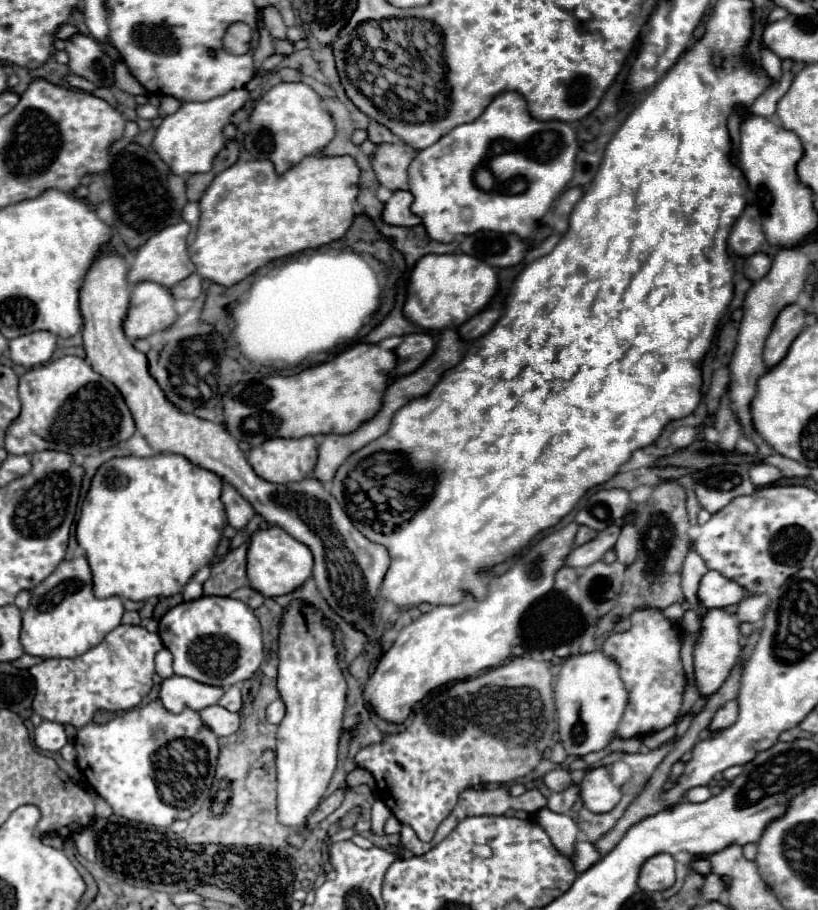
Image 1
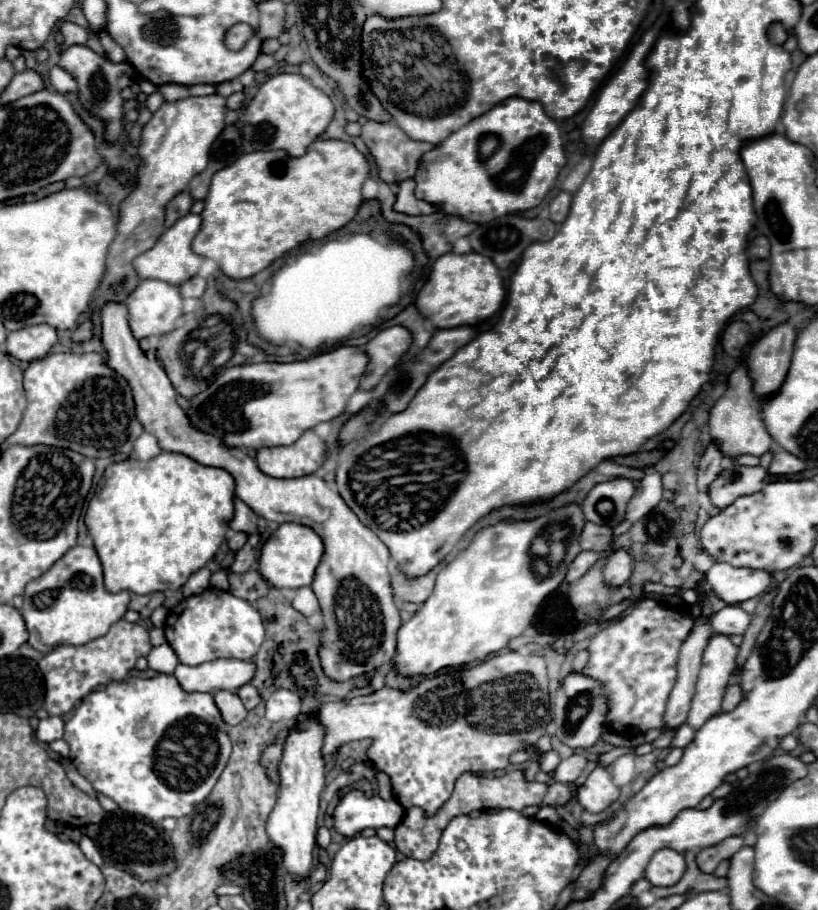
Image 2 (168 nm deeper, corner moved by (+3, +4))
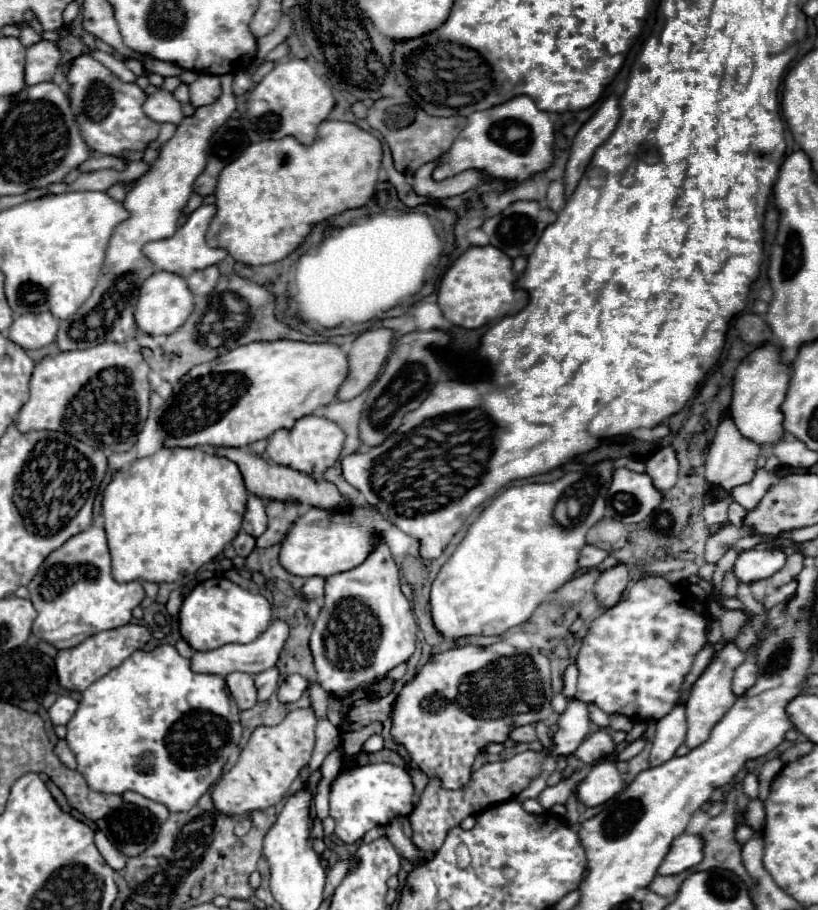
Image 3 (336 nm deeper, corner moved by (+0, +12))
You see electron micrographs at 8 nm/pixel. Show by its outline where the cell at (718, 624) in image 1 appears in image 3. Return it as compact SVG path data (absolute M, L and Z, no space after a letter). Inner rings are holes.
M727 642L719 652L713 654L711 662L707 664L699 680L693 684L689 700L687 700L687 740L685 740L687 748L697 748L699 744L703 744L709 738L711 728L733 706L735 696L731 692L731 678L733 678L735 668L743 664L745 660L747 660L747 654L735 642Z

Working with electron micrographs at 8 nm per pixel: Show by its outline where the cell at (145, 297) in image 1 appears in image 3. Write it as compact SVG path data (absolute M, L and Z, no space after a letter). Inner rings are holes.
M155 272L141 286L139 300L135 306L135 324L139 326L139 330L151 336L171 334L189 318L191 310L193 310L193 294L189 292L185 278L171 272Z

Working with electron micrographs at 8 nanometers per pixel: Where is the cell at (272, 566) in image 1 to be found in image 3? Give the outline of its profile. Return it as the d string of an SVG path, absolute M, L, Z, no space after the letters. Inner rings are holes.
M349 506L347 512L327 512L311 508L303 516L299 516L299 520L289 528L287 536L283 538L279 550L279 564L283 564L287 572L301 578L307 576L327 578L331 574L351 570L369 556L369 552L377 544L377 538L389 526L391 522L387 522L373 508Z

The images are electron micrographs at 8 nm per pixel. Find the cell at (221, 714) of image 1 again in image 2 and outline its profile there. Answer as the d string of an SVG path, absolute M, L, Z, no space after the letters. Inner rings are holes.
M220 690L220 692L214 694L214 700L216 700L216 706L220 708L220 712L224 716L224 722L230 724L230 726L240 724L248 714L248 710L244 708L244 704L242 704L242 700L236 692Z

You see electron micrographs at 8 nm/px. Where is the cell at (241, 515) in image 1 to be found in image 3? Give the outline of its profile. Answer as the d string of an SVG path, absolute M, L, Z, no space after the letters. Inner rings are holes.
M249 496L247 500L247 510L243 516L243 530L251 536L261 536L267 528L267 514L265 514L265 504L257 496Z

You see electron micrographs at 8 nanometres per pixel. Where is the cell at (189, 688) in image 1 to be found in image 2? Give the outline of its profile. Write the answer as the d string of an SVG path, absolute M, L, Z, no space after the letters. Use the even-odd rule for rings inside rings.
M218 658L202 662L198 666L178 664L174 676L180 680L180 686L186 692L208 692L216 694L220 688L238 690L248 684L256 674L254 660L234 660Z

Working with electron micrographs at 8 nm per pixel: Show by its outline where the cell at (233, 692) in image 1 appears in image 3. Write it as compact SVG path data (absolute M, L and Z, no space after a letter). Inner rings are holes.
M277 668L255 674L255 688L257 688L257 700L259 702L265 702L265 700L271 698L271 694L277 688L277 680L279 680Z

